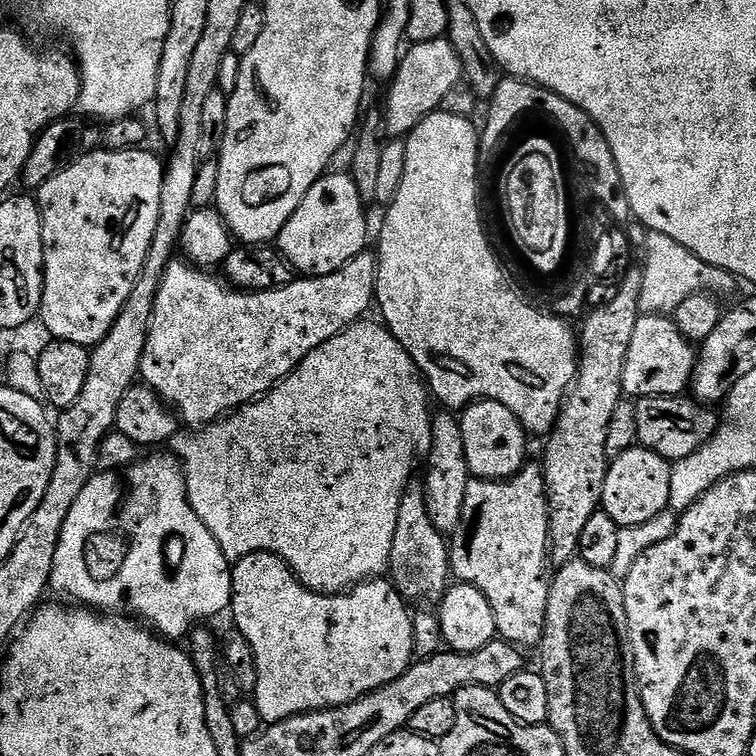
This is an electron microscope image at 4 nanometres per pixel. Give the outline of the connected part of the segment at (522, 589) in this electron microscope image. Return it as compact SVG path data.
M525 463L520 473L508 480L482 480L472 478L466 486L465 502L462 507L462 516L459 528L455 531L450 540L450 572L459 583L469 584L482 594L486 594L486 602L490 602L490 610L494 610L494 622L499 639L505 640L508 644L515 644L521 650L527 648L535 649L540 640L544 637L546 626L546 610L548 609L548 590L550 587L550 545L548 543L548 491L544 481L544 469L539 463Z

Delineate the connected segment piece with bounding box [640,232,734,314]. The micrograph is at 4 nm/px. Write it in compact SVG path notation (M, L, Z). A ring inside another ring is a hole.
M649 232L647 240L642 245L644 264L642 263L642 294L640 295L640 311L644 314L672 314L675 313L686 298L699 292L721 294L728 292L734 284L733 277L720 268L702 262L686 246L674 242L674 238L666 238L666 234Z

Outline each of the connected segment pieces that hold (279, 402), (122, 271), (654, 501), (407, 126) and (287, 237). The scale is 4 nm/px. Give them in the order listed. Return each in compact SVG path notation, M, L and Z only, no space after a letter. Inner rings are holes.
M372 318L357 320L344 332L339 332L334 338L330 338L330 342L326 342L322 346L315 348L310 354L306 354L306 358L302 358L302 362L298 367L287 376L285 380L281 380L279 384L275 384L269 392L252 401L251 404L244 404L240 408L235 409L231 414L219 419L214 424L205 424L193 436L188 436L180 444L180 452L178 451L178 459L184 469L184 479L188 481L188 501L194 510L194 514L198 514L198 518L202 518L202 522L206 526L206 530L210 530L210 534L214 534L214 542L218 542L218 546L222 546L222 554L226 554L229 562L235 562L246 558L255 552L274 553L279 560L285 561L288 569L295 574L297 580L304 587L312 592L323 592L325 594L339 594L347 592L349 588L355 588L357 584L363 584L366 580L375 580L383 577L389 571L388 563L390 562L390 546L394 546L394 526L398 526L398 506L402 502L402 494L404 489L408 487L413 479L412 471L416 468L416 455L424 458L428 455L428 448L431 445L431 430L433 413L428 413L428 400L430 401L430 389L420 374L420 368L410 358L407 350L400 345L398 338L394 338L394 334L389 328L384 327L383 323L372 321Z
M131 148L85 152L55 172L35 193L34 199L40 205L44 247L44 289L38 316L41 321L44 319L44 328L51 339L85 346L100 344L110 326L114 326L122 306L126 306L130 290L134 290L142 274L162 202L165 161L148 151Z
M643 446L626 450L626 454L615 457L608 465L600 499L602 510L610 514L610 518L614 518L621 529L641 528L658 514L669 511L671 473L672 464L662 459L657 452Z
M447 38L412 44L403 53L396 75L387 85L388 105L382 108L382 124L387 135L392 138L407 137L427 116L440 108L442 98L446 98L453 86L462 83L463 75L462 62Z
M329 171L318 182L314 182L314 186L310 186L306 198L302 198L298 210L294 210L278 237L278 248L284 259L289 260L297 273L304 278L334 274L334 270L346 266L346 262L350 262L359 252L369 247L368 220L364 217L366 205L358 194L358 186L347 171L336 171Z

